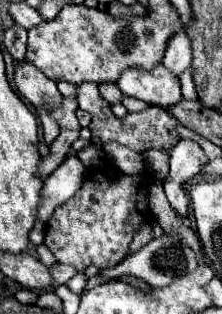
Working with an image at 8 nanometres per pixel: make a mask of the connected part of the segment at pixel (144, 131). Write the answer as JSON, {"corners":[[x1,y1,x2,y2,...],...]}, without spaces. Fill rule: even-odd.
{"corners":[[84,82,78,86,78,106,80,109,86,110,92,114,92,122,90,122,90,130,92,130,92,138,98,138,100,144,108,144,108,142,118,142,138,154,144,154,152,148,158,148,158,150,164,150,166,146,172,146,176,142,180,142,180,134,178,134,178,126,180,122,168,114,166,110,162,108,156,108,156,106,150,106,142,112,136,112,136,114,126,114,124,118,116,118,110,110,110,104,98,94,98,84,92,84,92,82]]}

